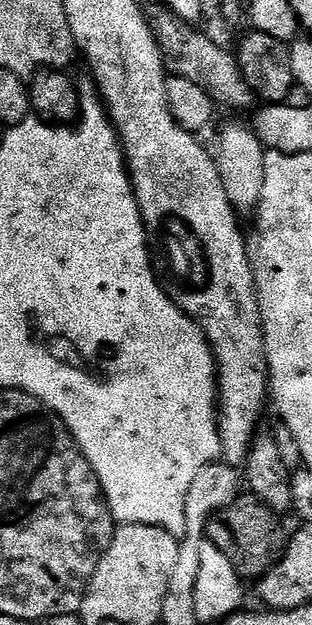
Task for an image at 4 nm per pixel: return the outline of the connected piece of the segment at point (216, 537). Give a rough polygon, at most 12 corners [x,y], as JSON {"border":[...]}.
{"border":[[244,494],[206,536],[241,577],[259,578],[286,544],[277,513]]}

